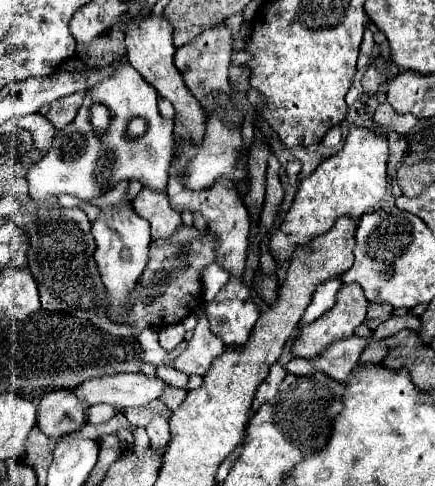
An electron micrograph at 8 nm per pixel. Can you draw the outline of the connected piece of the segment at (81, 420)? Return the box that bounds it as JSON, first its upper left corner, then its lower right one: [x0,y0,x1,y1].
[37,390,89,438]

